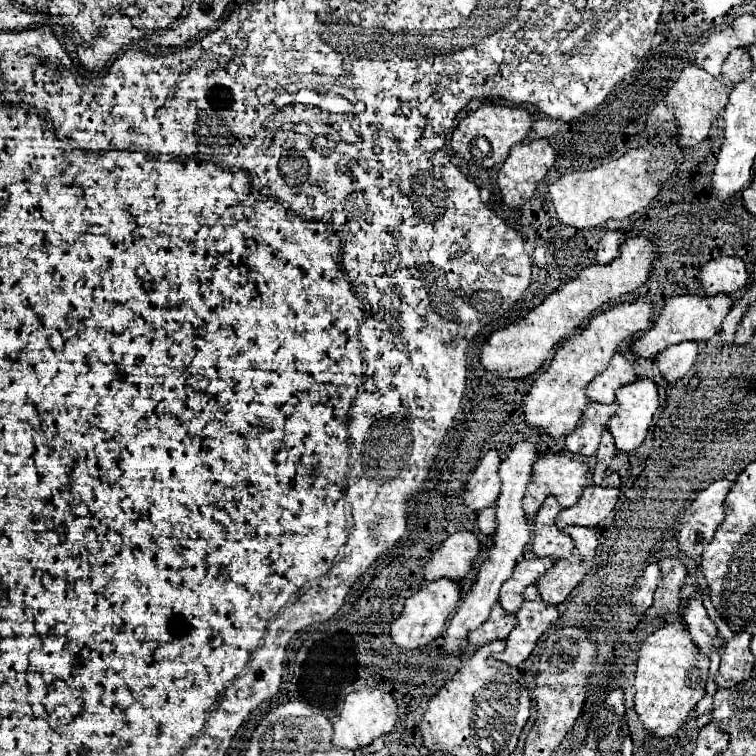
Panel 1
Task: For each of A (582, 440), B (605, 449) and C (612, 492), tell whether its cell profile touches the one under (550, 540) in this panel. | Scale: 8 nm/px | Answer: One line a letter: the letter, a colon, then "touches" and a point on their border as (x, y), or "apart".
A: apart
B: apart
C: touches (555, 522)

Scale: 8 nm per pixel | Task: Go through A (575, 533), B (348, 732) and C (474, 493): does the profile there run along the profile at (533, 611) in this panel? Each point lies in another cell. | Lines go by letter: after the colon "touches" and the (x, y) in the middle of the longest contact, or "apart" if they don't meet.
A: touches (543, 599)
B: apart
C: apart

